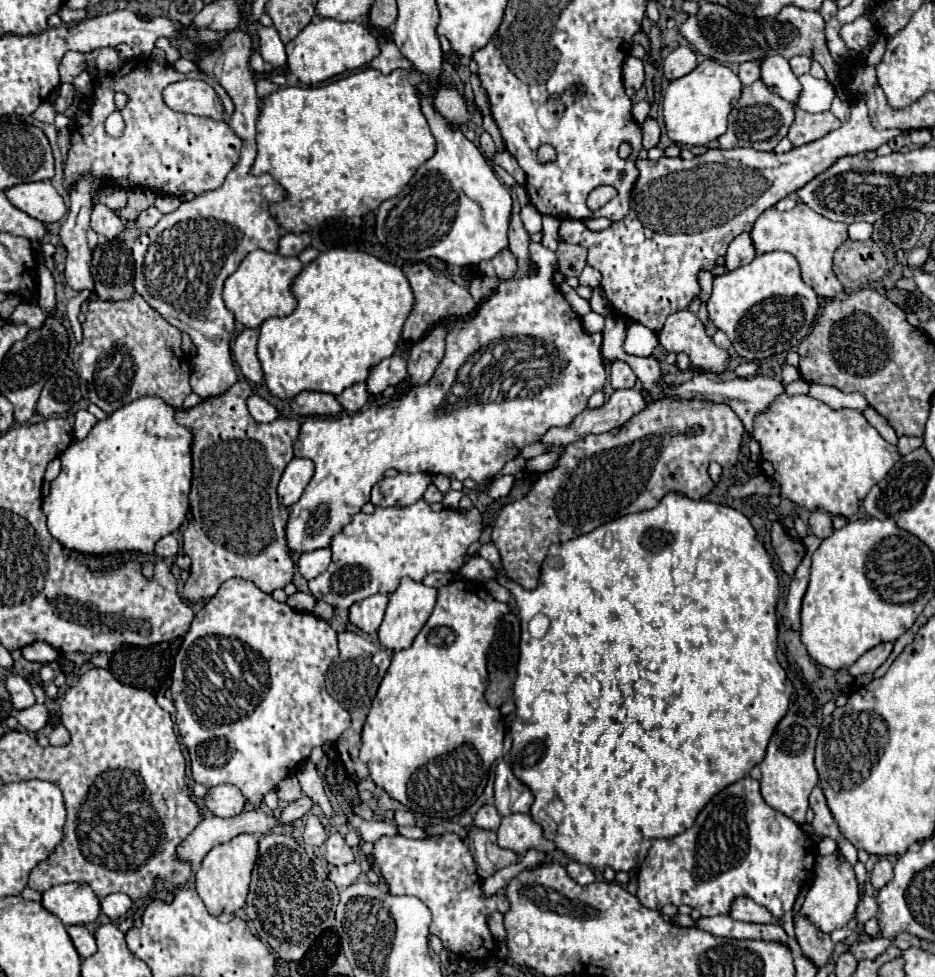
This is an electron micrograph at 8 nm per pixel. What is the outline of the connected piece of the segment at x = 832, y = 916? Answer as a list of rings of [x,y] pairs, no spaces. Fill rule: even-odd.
[[[837,850],[831,856],[819,856],[817,858],[817,870],[815,870],[817,878],[813,888],[807,892],[805,896],[805,904],[801,908],[801,914],[821,932],[831,934],[837,928],[843,928],[853,912],[855,906],[859,902],[859,888],[857,888],[857,880],[855,880],[855,872],[853,866],[843,858],[843,854]]]

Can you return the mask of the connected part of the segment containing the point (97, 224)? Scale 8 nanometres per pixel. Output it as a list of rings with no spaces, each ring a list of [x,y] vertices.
[[[95,204],[93,206],[93,212],[91,212],[91,228],[97,234],[101,234],[101,236],[105,236],[105,238],[111,240],[111,238],[115,238],[125,228],[125,224],[117,216],[117,212],[109,210],[103,204]]]

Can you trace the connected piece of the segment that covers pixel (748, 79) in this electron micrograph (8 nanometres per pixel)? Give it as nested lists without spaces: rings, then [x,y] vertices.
[[[751,60],[751,62],[743,62],[743,64],[739,66],[739,70],[737,70],[737,76],[739,76],[739,80],[741,80],[743,84],[753,84],[755,80],[761,78],[759,64],[757,64],[755,60]]]

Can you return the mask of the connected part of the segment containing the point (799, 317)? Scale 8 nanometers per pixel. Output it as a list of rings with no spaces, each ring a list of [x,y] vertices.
[[[789,252],[759,254],[753,262],[715,276],[707,302],[711,322],[723,330],[737,356],[761,360],[797,348],[819,312],[817,294],[801,280],[799,264]]]

